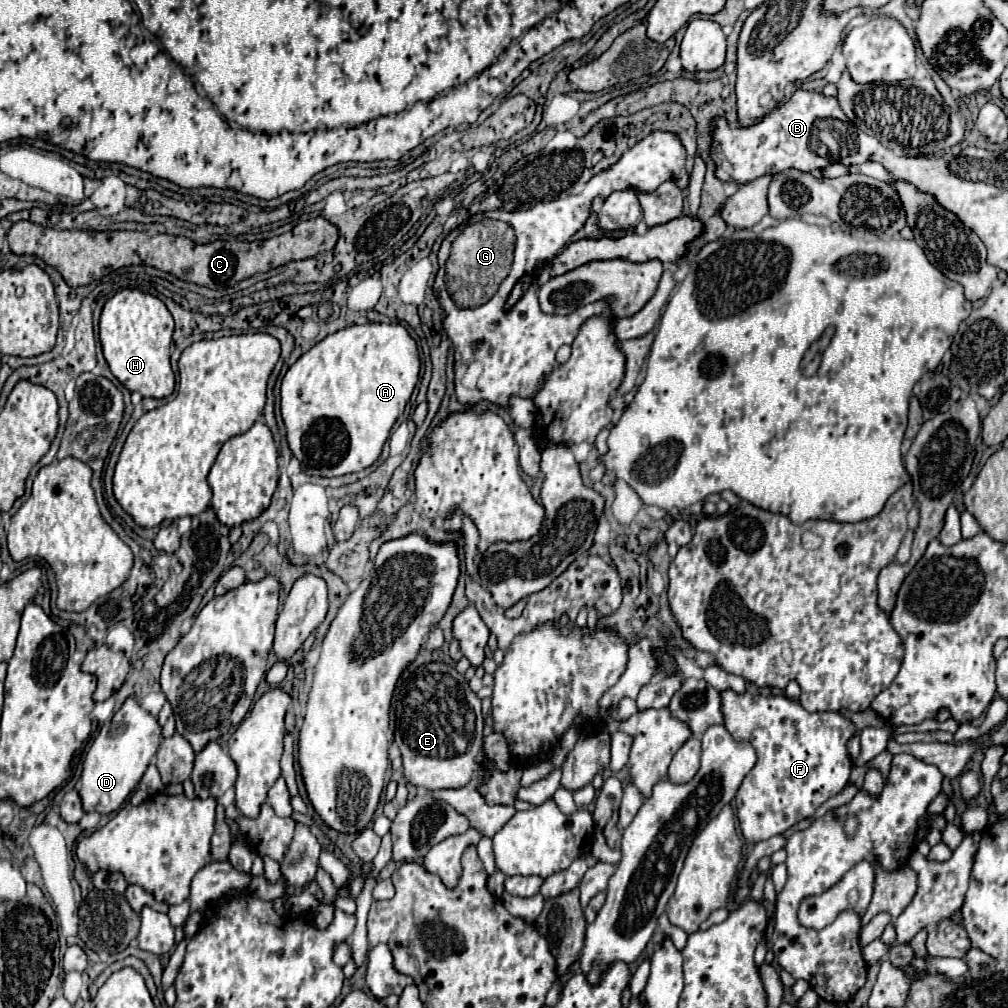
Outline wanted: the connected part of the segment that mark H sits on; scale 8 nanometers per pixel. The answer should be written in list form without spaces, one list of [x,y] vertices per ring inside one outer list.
[[[120,290],[112,296],[100,316],[100,344],[112,374],[130,392],[164,398],[174,392],[174,372],[170,368],[174,318],[164,302],[142,290]]]

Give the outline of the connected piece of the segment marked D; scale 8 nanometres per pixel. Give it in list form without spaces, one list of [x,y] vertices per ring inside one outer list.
[[[130,696],[122,704],[122,708],[114,714],[110,724],[102,726],[100,734],[86,752],[80,778],[82,786],[78,790],[84,810],[86,812],[96,810],[100,814],[110,814],[118,810],[140,782],[142,774],[150,764],[150,758],[156,754],[160,746],[160,740],[162,740],[162,728],[158,720],[150,712],[146,712],[134,696]]]

